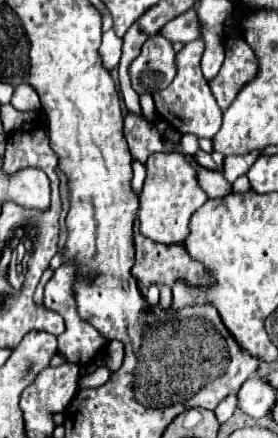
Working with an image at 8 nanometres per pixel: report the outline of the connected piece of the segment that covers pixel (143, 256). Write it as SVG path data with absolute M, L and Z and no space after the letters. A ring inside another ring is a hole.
M138 218L134 220L134 266L132 266L132 276L136 278L138 282L138 288L144 292L150 284L156 284L156 286L172 286L176 280L182 280L186 286L190 288L206 288L212 284L212 278L210 274L206 272L204 274L204 264L194 260L184 246L166 246L166 244L158 244L158 242L152 242L150 238L142 236L140 230L138 230Z

